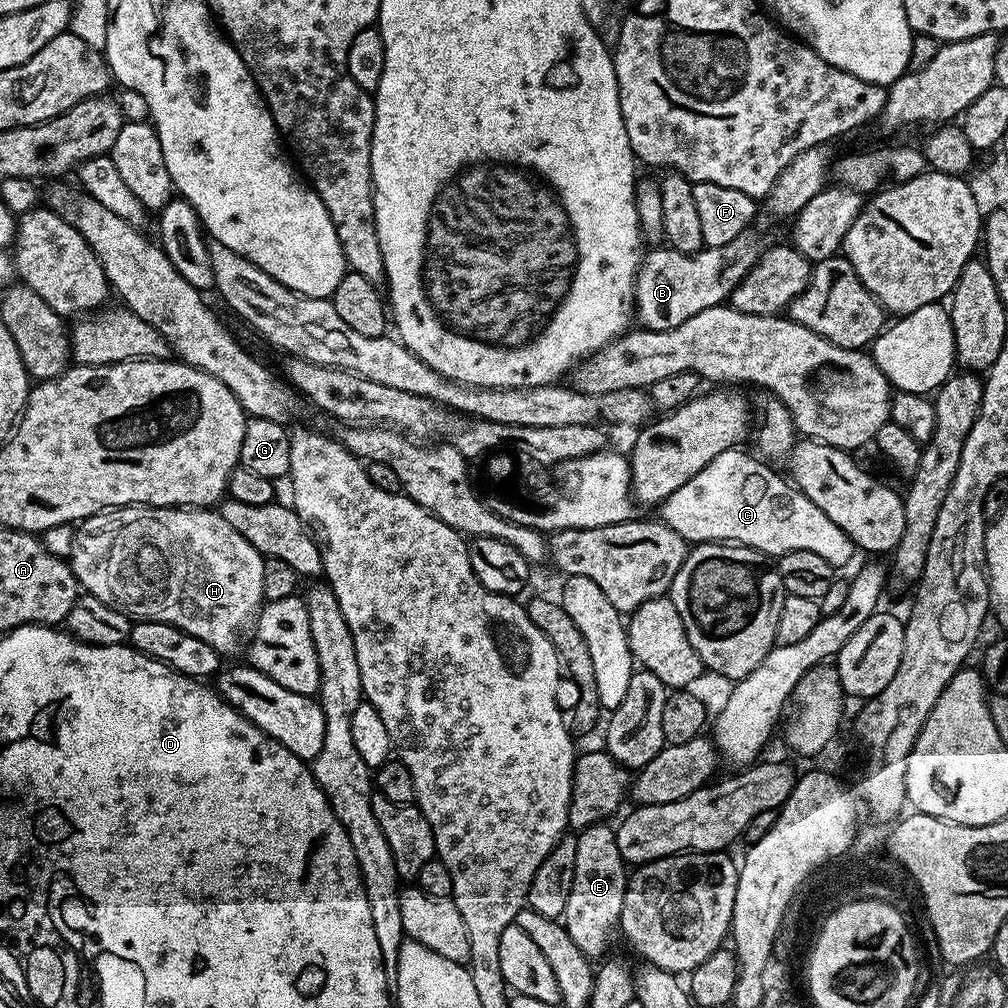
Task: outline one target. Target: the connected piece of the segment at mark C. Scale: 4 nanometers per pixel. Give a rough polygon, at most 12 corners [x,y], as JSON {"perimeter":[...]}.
{"perimeter":[[734,447],[658,508],[693,545],[810,550],[837,570],[851,538]]}

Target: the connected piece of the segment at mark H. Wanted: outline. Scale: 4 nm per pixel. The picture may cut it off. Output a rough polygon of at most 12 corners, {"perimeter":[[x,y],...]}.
{"perimeter":[[219,511],[79,521],[87,595],[239,650],[264,561]]}

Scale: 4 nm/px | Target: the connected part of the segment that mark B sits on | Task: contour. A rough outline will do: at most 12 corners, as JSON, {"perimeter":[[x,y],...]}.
{"perimeter":[[746,231],[721,248],[656,248],[634,316],[655,332],[725,303],[756,265]]}

